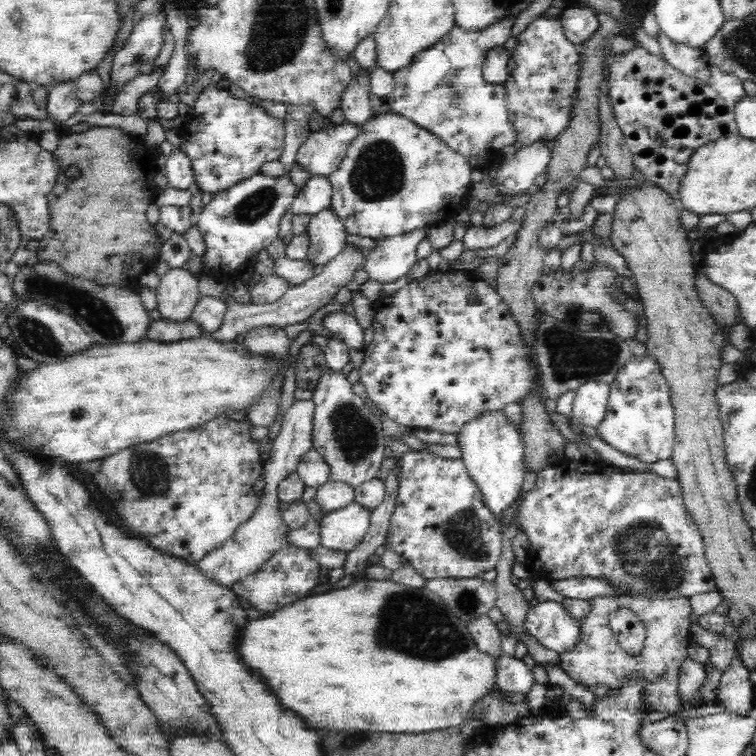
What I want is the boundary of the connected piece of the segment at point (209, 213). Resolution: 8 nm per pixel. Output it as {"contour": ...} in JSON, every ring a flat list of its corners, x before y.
{"contour":[[261,172,223,191,203,207,197,229,205,240,207,252,199,260,204,263,202,275,229,281,238,277,242,263,256,252,266,249,279,236,279,224,284,210,293,201,296,186,286,175,266,176]]}

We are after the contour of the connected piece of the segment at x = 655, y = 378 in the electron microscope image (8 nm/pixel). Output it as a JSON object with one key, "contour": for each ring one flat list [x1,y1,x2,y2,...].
{"contour":[[646,354,642,358,632,356,614,374,612,383,609,384,609,400,602,420,594,426,599,437,615,448,617,452,636,458,647,466,660,460,668,460,674,454,675,445,675,412,670,395,670,385,663,375,662,365,654,356]]}

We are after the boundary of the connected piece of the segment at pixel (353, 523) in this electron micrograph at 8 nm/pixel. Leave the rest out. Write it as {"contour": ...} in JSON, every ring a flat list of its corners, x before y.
{"contour":[[355,502,325,512,319,520,320,545,330,550,350,552,364,538,370,515,366,507]]}

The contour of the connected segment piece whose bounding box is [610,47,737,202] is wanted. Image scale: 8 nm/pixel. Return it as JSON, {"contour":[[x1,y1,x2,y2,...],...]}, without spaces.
{"contour":[[645,48,618,55,611,67,610,98,633,163,645,178,657,182,678,202,676,192,686,170,686,160,704,144,736,135,735,111,713,86,686,76]]}

